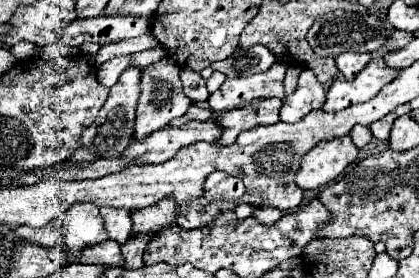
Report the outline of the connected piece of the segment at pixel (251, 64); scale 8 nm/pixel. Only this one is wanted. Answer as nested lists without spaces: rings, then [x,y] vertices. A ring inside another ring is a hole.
[[[258,44],[248,50],[236,48],[234,54],[230,54],[226,60],[214,62],[212,70],[220,70],[230,78],[240,78],[240,76],[250,76],[256,72],[266,72],[272,64],[276,62],[276,56],[272,54],[270,48]]]

